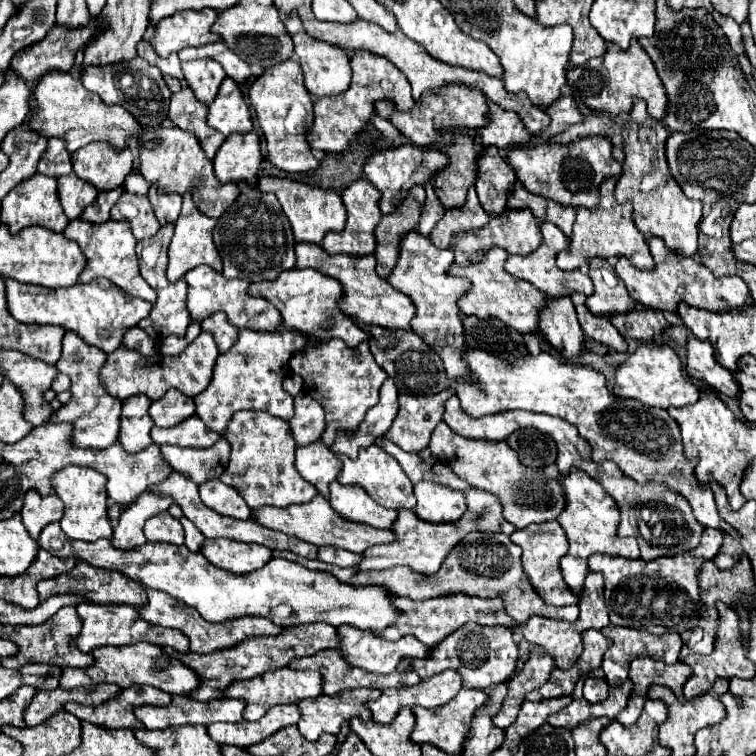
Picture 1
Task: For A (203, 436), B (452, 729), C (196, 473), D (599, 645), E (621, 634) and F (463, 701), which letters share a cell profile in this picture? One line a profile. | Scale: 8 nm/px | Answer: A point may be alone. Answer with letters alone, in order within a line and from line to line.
A
B F
C
D
E

